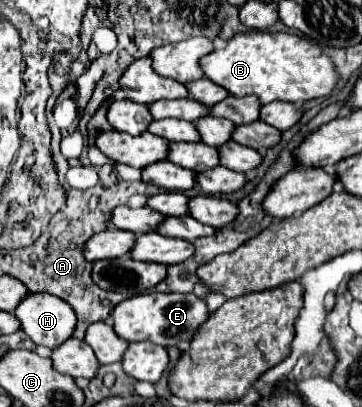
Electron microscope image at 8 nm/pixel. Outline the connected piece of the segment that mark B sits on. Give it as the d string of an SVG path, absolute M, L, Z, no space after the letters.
M236 33L228 39L224 49L202 57L200 67L210 81L222 85L230 95L256 95L262 105L272 101L294 103L326 97L338 81L330 57L324 55L318 45L292 33Z

